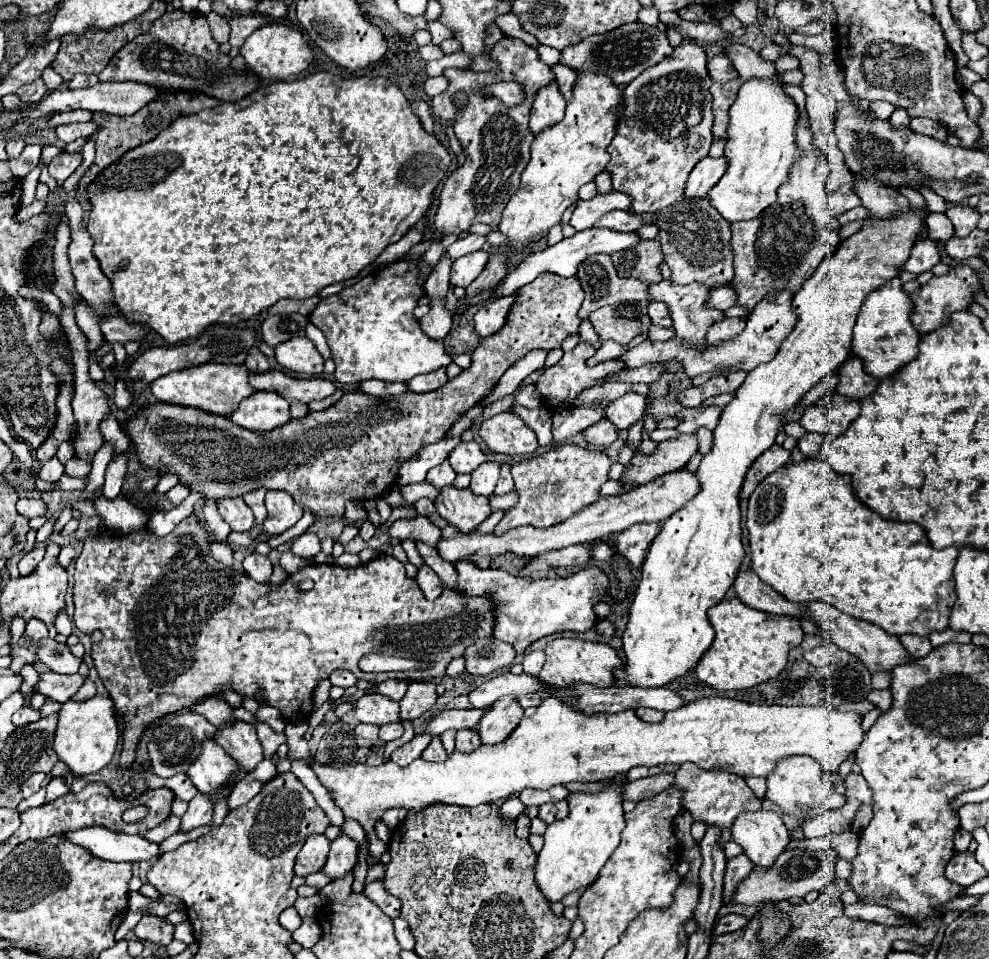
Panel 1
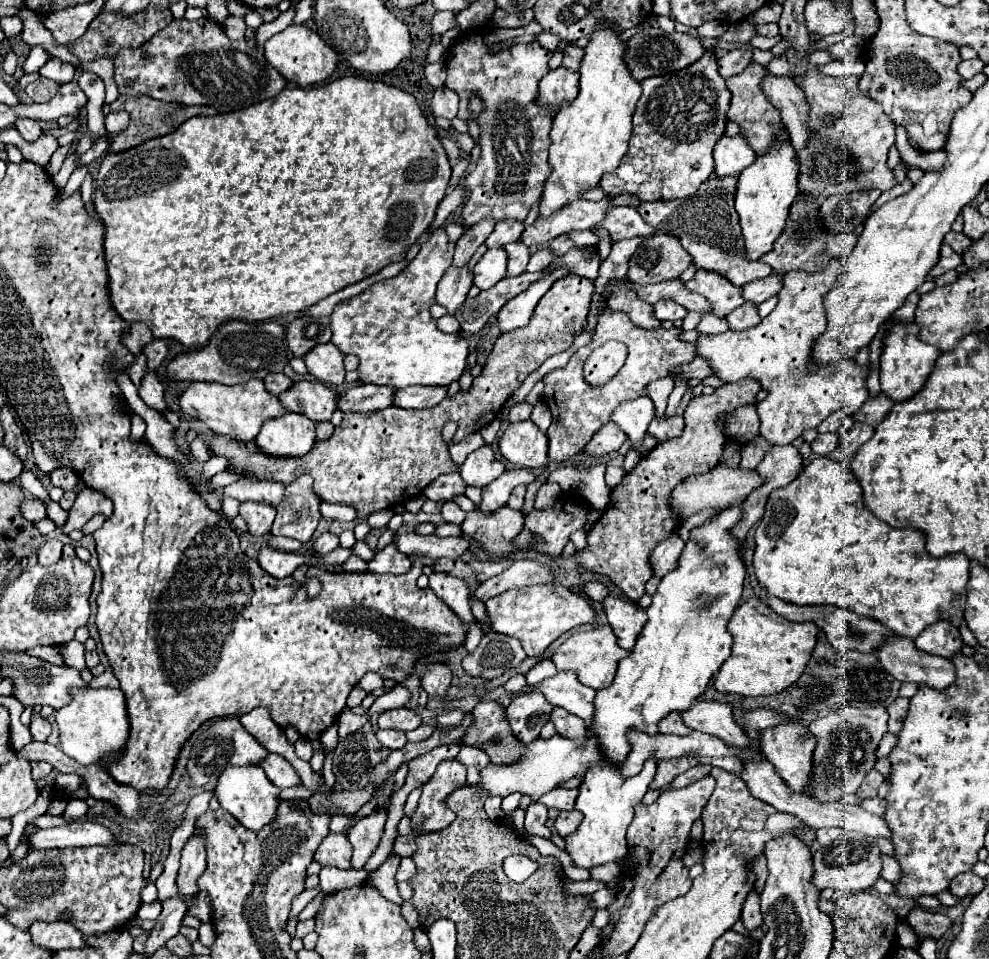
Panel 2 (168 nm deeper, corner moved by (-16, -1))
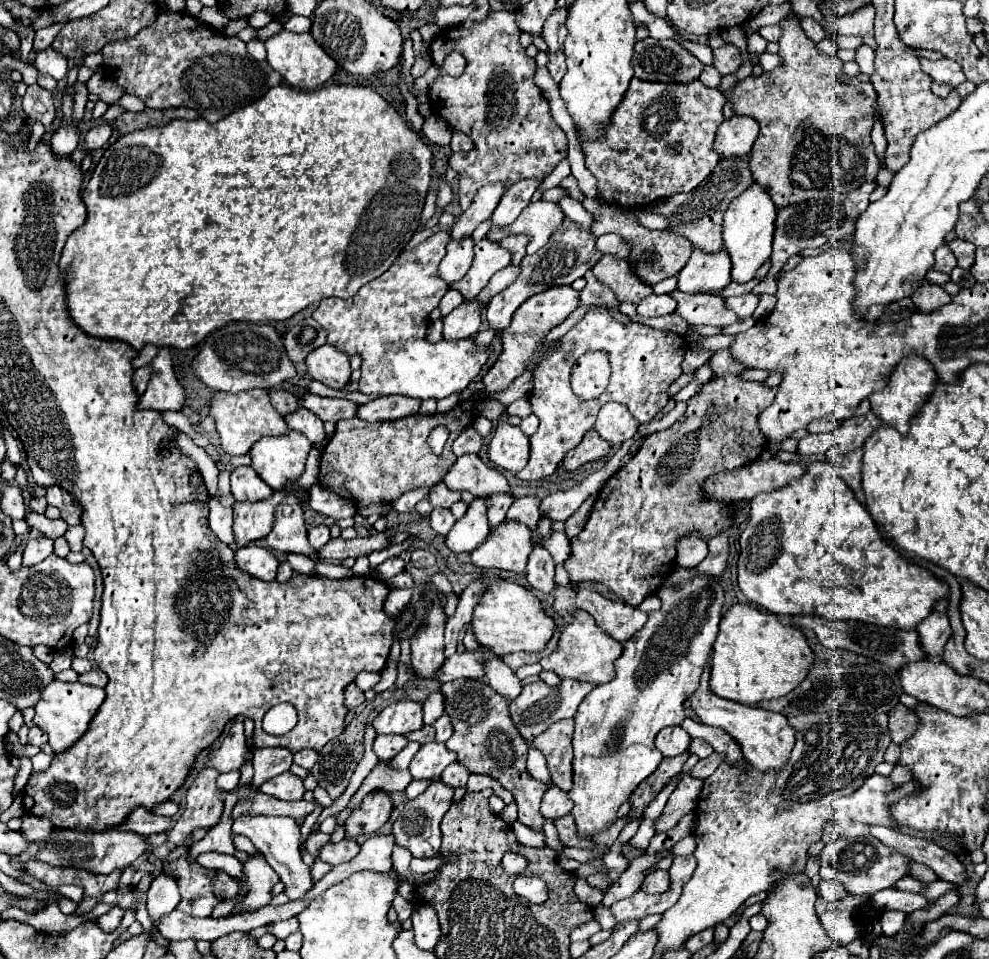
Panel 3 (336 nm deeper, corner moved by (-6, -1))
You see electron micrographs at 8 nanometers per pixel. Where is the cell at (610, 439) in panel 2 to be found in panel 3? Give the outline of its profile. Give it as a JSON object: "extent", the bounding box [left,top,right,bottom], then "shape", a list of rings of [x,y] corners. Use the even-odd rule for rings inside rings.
{"extent":[562,429,610,471],"shape":[[[590,429],[584,439],[580,441],[578,447],[574,447],[574,451],[568,451],[562,465],[566,471],[574,471],[580,465],[588,463],[588,461],[598,461],[600,457],[604,457],[610,451],[610,445],[598,435],[598,431]]]}

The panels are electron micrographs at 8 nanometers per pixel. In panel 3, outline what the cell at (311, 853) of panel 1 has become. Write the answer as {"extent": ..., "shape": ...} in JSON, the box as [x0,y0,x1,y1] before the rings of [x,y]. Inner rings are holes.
{"extent":[320,839,360,865],"shape":[[[342,839],[340,843],[332,845],[332,843],[326,843],[320,851],[320,859],[330,863],[330,865],[340,865],[340,863],[346,863],[350,859],[354,859],[356,855],[360,853],[360,845],[352,839]]]}

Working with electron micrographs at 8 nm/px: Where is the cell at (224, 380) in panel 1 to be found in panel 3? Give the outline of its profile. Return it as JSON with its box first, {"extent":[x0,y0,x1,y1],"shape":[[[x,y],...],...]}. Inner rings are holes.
{"extent":[210,389,290,455],"shape":[[[250,389],[242,393],[216,393],[210,405],[210,415],[216,419],[216,429],[220,433],[222,449],[228,455],[248,455],[250,447],[266,435],[286,435],[290,429],[284,417],[270,405],[266,389]]]}

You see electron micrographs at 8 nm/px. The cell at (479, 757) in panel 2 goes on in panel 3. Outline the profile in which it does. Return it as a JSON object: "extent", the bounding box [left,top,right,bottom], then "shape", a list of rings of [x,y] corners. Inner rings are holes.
{"extent":[440,763,470,789],"shape":[[[452,763],[452,765],[446,767],[446,771],[440,775],[440,779],[442,779],[442,783],[450,785],[452,789],[458,789],[458,787],[466,785],[468,775],[470,775],[470,773],[466,771],[466,767],[462,767],[460,763]]]}

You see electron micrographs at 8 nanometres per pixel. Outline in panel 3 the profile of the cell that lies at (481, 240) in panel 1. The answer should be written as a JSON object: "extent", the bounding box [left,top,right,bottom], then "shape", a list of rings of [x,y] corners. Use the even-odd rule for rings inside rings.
{"extent":[492,179,542,225],"shape":[[[522,179],[518,183],[514,183],[502,197],[502,201],[498,203],[494,215],[492,215],[492,225],[510,225],[520,211],[530,203],[530,197],[534,195],[534,191],[538,189],[542,181],[538,179]]]}

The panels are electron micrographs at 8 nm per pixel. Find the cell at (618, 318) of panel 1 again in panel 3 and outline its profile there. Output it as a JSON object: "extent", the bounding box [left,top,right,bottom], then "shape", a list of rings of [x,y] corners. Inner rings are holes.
{"extent":[592,255,652,303],"shape":[[[604,255],[592,267],[592,273],[600,283],[608,285],[616,293],[618,301],[638,303],[640,299],[644,299],[644,297],[648,297],[652,293],[652,287],[642,283],[634,275],[628,259],[616,259],[612,255]]]}

